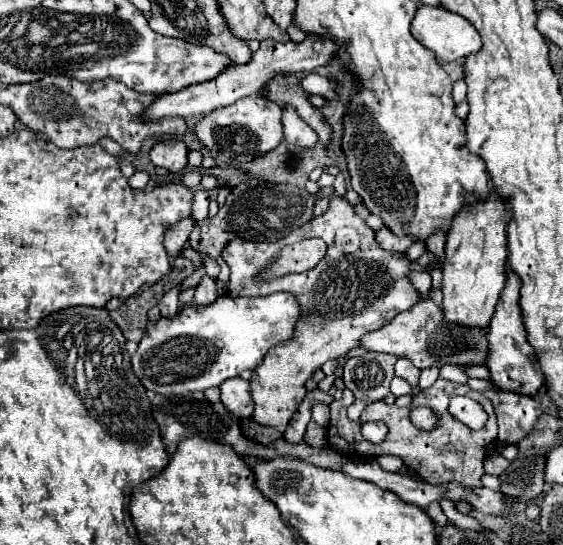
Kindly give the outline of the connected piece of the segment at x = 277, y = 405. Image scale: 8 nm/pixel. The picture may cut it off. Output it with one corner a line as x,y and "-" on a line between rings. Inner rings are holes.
336,195
330,199
330,207
324,215
310,219
306,227
294,229
288,239
280,239
278,243
250,243
234,239
222,251
222,259
230,267
228,295
258,297
288,291
296,295
300,303
300,321
294,327
294,335
286,343
272,347
266,353
266,359
262,359
262,363
252,371
250,379
250,395
254,399
252,419
264,427
274,427
278,433
286,431
294,411
306,395
306,381
316,369
358,347
364,333
376,331
420,299
420,293
408,281
408,259
404,255
384,251
376,243
374,231
354,213
354,205
-
310,237
320,237
328,245
328,253
320,265
300,275
272,281
256,279
256,273
272,261
278,249

